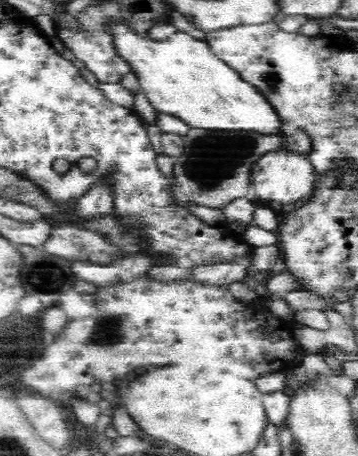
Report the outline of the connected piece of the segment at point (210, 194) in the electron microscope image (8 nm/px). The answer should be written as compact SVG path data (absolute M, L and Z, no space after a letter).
M191 129L183 136L183 146L177 156L172 156L168 178L168 200L174 208L187 210L193 206L223 209L232 200L252 195L248 170L264 154L281 146L285 136L256 136L243 132L218 132L218 130Z

